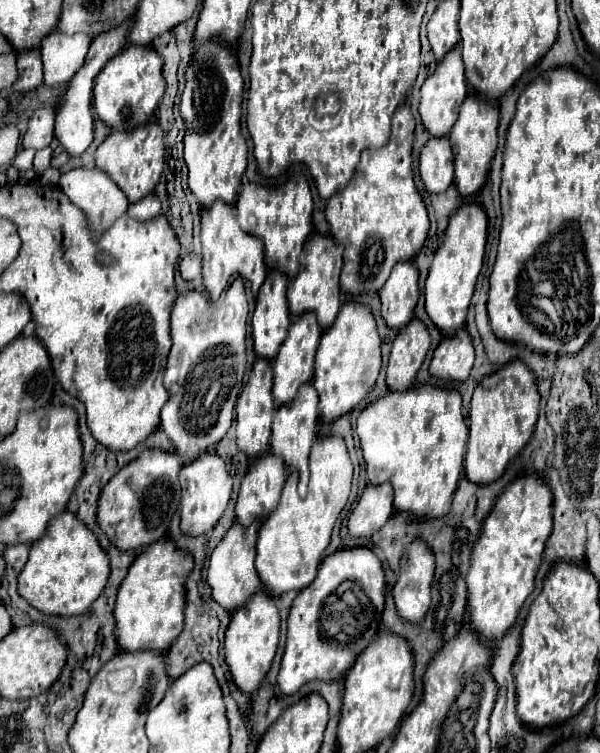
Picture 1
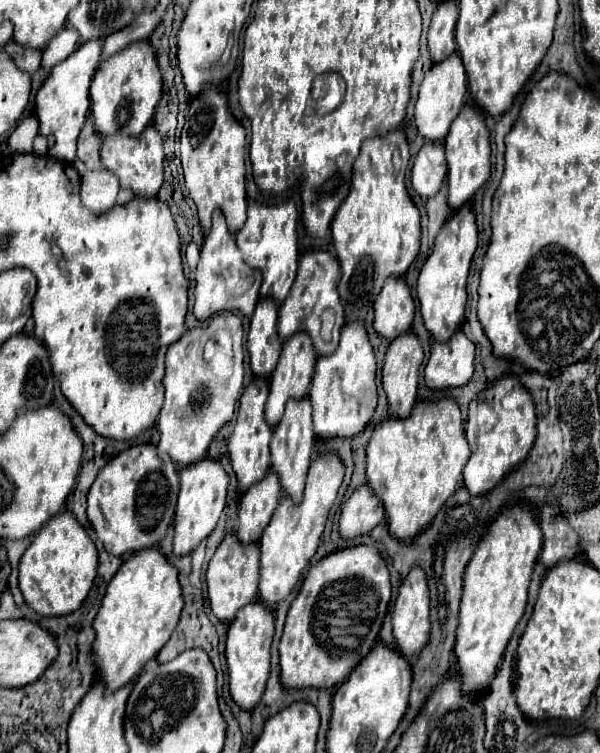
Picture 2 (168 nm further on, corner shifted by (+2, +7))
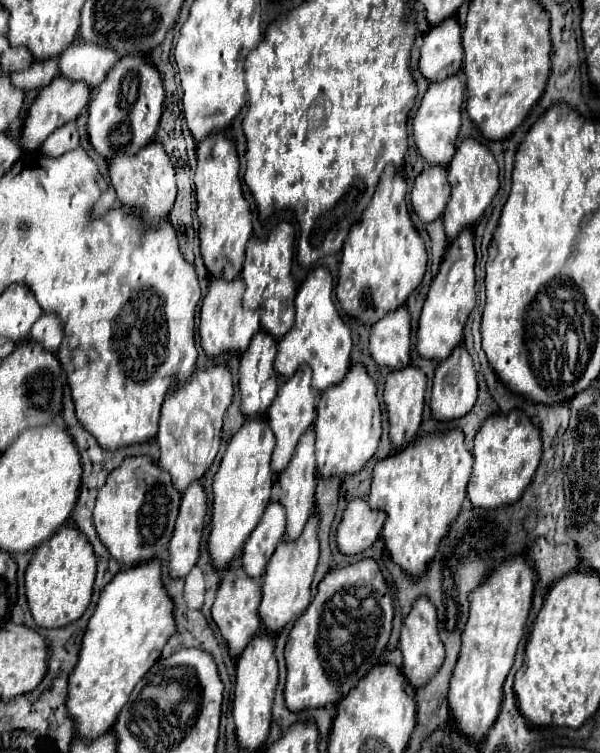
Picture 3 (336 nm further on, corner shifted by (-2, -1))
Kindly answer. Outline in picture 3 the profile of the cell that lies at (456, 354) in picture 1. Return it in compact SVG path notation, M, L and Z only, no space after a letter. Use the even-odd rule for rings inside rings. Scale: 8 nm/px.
M459 345L435 369L431 413L439 421L451 421L451 419L457 419L457 417L463 417L465 413L469 413L471 407L475 405L475 399L477 399L477 373L475 373L475 367L473 367L473 359L467 353L467 349L463 345Z

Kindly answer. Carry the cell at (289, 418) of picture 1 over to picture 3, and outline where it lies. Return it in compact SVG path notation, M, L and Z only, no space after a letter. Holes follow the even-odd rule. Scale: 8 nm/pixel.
M313 429L305 431L303 437L299 439L297 447L295 447L295 453L289 461L289 465L279 473L277 481L281 485L281 505L285 507L287 511L287 537L293 541L301 535L313 507L315 507L315 477L317 477L317 465L315 465L315 433Z

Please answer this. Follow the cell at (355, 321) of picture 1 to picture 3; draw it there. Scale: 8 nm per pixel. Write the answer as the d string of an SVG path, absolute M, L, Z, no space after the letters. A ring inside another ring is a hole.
M351 365L337 385L331 385L321 393L315 417L315 435L317 471L323 477L357 473L375 455L381 437L381 407L377 401L375 381L363 365Z

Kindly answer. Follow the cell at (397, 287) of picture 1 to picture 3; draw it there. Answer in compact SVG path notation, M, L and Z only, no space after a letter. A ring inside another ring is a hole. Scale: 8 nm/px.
M405 305L371 327L369 351L377 365L389 369L401 369L409 363L411 315Z

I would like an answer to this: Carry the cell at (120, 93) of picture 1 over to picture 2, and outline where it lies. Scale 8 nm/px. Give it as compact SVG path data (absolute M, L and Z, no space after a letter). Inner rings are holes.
M137 41L125 51L99 63L91 83L91 113L95 131L105 135L139 135L153 119L155 107L163 95L161 71L149 41Z

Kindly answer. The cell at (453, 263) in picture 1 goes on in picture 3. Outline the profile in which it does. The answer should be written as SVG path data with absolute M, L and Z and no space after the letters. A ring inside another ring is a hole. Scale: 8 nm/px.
M465 227L451 243L441 261L439 273L435 275L417 329L417 351L429 359L447 359L455 345L463 339L465 321L475 305L475 249L473 249L473 231Z

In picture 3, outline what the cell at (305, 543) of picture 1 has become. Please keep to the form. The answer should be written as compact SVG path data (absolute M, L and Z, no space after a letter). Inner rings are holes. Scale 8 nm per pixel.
M311 513L301 537L295 541L283 539L267 563L267 571L263 575L263 601L259 607L259 617L265 629L269 629L269 633L279 633L289 621L297 619L311 603L311 581L315 565L319 561L317 529L319 529L319 517Z

